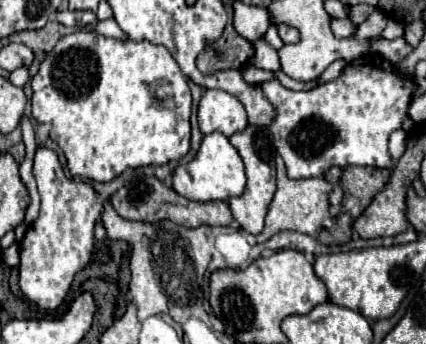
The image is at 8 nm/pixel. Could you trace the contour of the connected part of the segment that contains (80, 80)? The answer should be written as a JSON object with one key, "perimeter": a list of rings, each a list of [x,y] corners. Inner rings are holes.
{"perimeter":[[[78,30],[74,34],[62,36],[58,40],[58,44],[44,56],[36,76],[32,76],[30,80],[32,84],[32,116],[36,118],[38,124],[48,124],[50,126],[50,138],[54,142],[58,142],[58,146],[62,148],[66,160],[68,160],[68,170],[72,176],[82,176],[88,178],[92,182],[110,182],[112,178],[120,176],[126,168],[140,168],[140,166],[160,166],[172,160],[180,160],[182,156],[188,154],[190,150],[190,110],[192,110],[192,96],[190,96],[190,88],[188,88],[188,80],[186,76],[180,72],[180,66],[176,64],[176,60],[172,58],[172,54],[164,48],[164,46],[156,46],[150,42],[136,42],[136,40],[114,40],[114,38],[106,38],[102,34],[96,32],[86,32],[86,30]]]}

